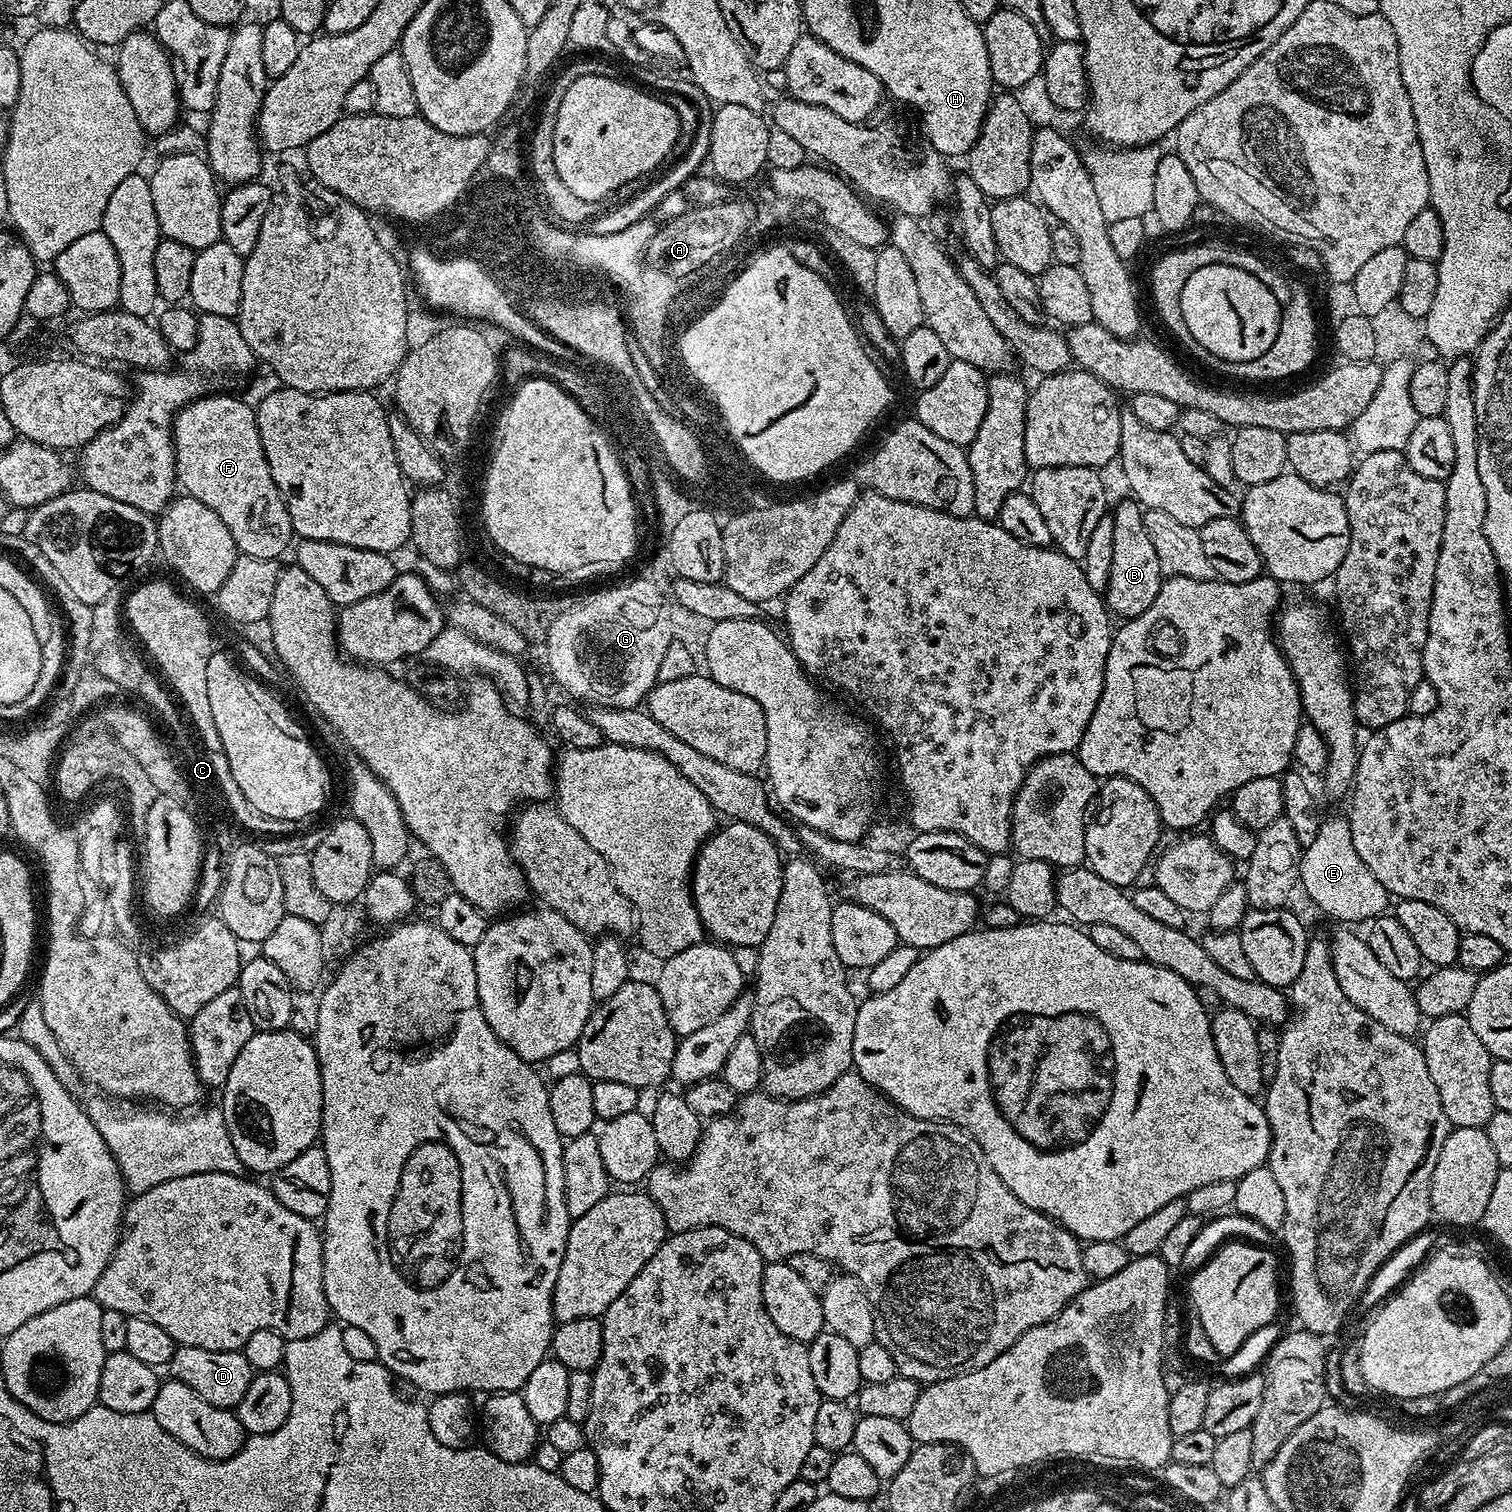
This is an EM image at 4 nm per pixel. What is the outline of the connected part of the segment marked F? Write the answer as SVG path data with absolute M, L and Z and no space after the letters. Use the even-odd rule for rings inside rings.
M205 394L200 399L194 401L193 404L185 406L181 412L176 413L176 420L172 424L172 444L176 447L176 482L177 485L187 495L198 498L198 502L210 506L210 510L214 510L214 514L218 514L218 518L222 518L222 523L226 525L226 530L230 530L231 536L234 537L237 553L245 556L253 556L254 558L270 558L271 560L280 560L283 552L289 548L294 540L292 523L290 522L290 514L286 510L283 498L280 497L278 486L274 482L274 478L270 474L270 466L266 462L266 454L262 450L262 442L258 434L258 426L256 425L256 409L250 403L239 400L236 396L211 396Z

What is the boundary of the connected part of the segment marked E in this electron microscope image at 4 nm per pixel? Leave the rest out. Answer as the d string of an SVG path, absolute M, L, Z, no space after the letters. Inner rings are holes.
M1343 815L1332 816L1327 820L1327 818L1321 819L1320 829L1317 832L1317 838L1314 839L1314 842L1311 843L1310 847L1303 849L1301 858L1300 858L1300 878L1298 881L1299 887L1304 888L1304 892L1325 912L1328 916L1333 916L1334 919L1340 920L1336 922L1343 922L1348 926L1357 926L1365 920L1365 922L1371 922L1376 919L1378 916L1385 915L1386 909L1384 908L1387 904L1390 904L1390 897L1387 890L1382 886L1382 882L1378 882L1378 878L1374 878L1374 874L1370 874L1370 866L1366 866L1366 862L1362 862L1362 858L1358 858L1358 850L1354 850L1354 838L1350 834L1350 826L1348 825L1347 819Z

